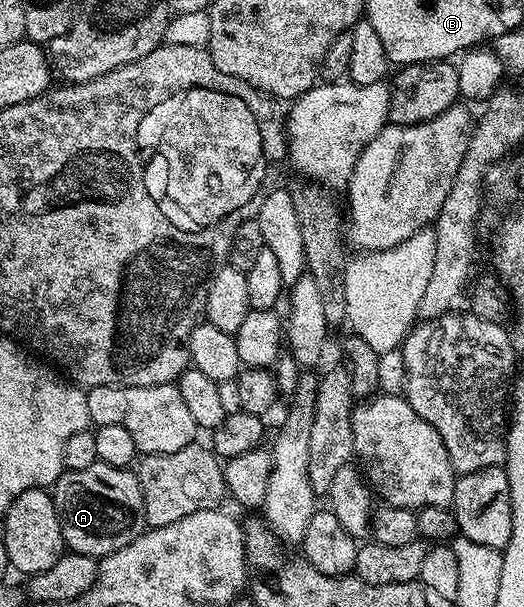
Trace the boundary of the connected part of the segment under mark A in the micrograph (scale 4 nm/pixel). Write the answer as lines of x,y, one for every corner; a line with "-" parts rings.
98,460
93,467
85,467
85,471
68,469
55,480
53,496
63,544
70,552
102,559
113,551
121,551
121,547
133,543
145,532
147,520
141,483
138,472
130,468
109,467

